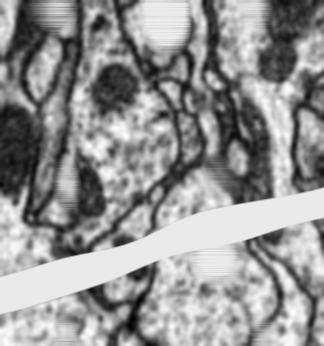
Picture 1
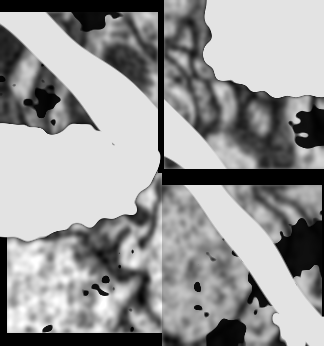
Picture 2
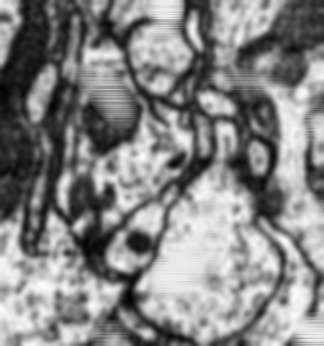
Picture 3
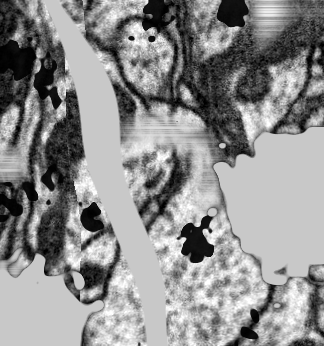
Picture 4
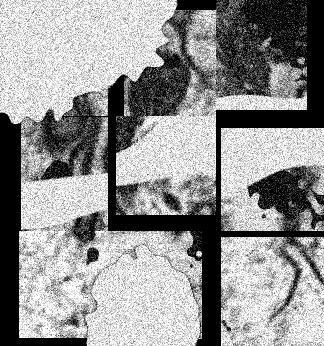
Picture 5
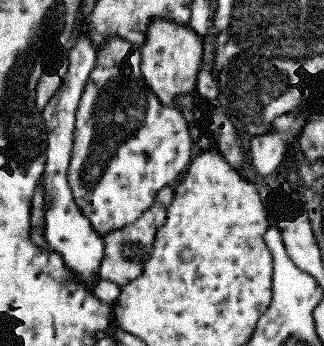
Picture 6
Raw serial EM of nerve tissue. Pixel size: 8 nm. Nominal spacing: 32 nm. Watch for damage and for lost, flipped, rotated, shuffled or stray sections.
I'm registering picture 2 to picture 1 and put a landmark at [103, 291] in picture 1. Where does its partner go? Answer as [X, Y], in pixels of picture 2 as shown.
[117, 260]

